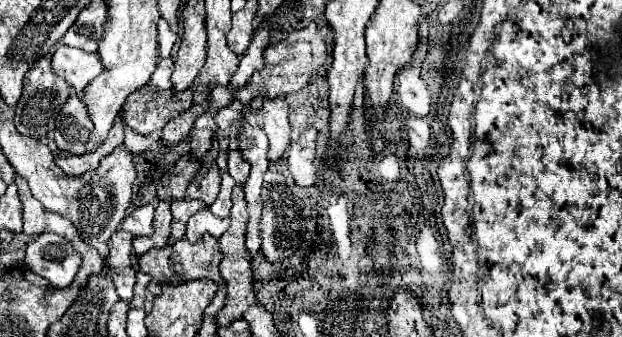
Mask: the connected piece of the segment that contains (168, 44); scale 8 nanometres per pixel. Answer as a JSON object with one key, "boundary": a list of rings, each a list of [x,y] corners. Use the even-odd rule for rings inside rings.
{"boundary":[[[160,18],[157,23],[157,38],[160,47],[160,57],[170,57],[173,46],[177,40],[175,33],[172,33],[168,22],[165,19]]]}

